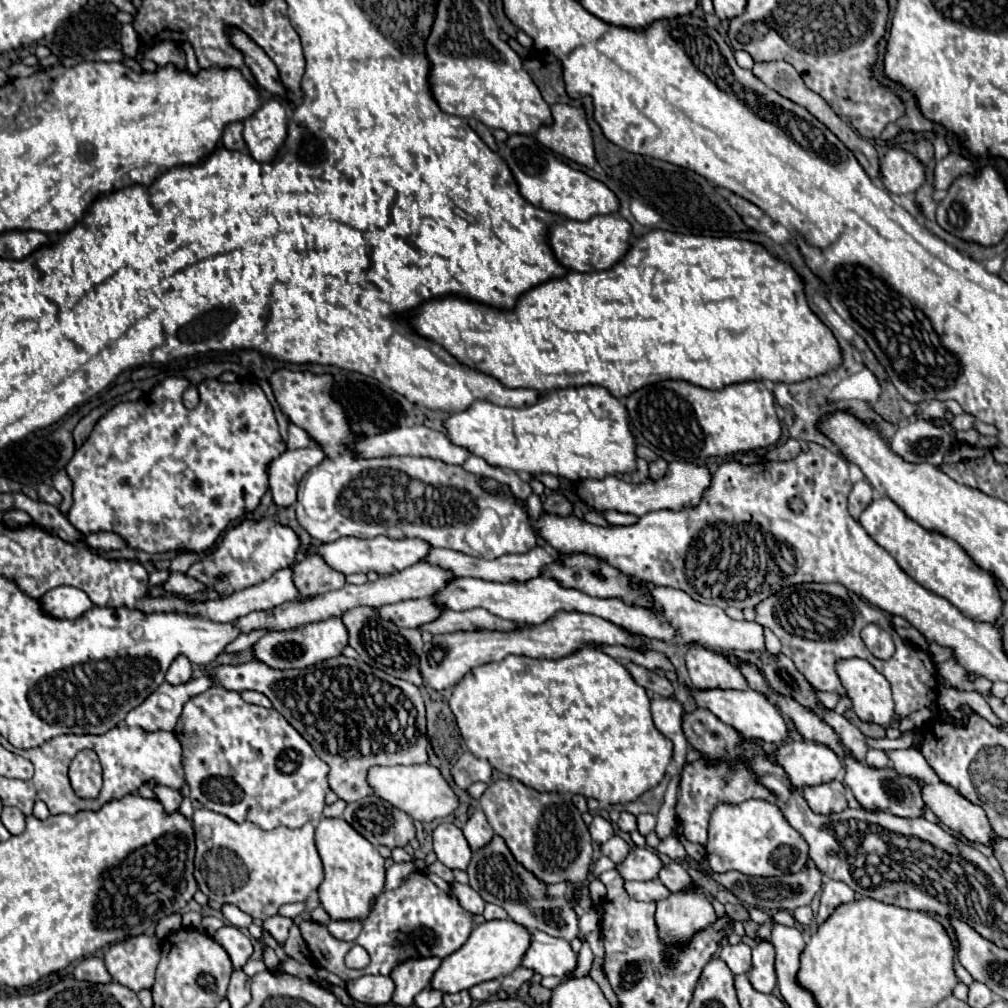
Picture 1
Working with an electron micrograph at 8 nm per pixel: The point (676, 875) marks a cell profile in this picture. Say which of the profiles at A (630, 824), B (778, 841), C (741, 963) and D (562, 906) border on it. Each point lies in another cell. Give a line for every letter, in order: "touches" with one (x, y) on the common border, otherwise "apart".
A: apart
B: apart
C: apart
D: apart

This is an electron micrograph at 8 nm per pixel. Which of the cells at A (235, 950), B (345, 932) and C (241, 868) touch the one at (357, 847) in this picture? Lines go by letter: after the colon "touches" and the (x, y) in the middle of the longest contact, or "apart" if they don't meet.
A: apart
B: touches (348, 919)
C: touches (320, 858)

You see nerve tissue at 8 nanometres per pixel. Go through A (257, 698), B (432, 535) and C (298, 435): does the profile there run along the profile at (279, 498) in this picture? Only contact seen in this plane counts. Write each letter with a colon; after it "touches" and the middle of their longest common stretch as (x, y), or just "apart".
A: apart
B: touches (308, 470)
C: touches (301, 447)

